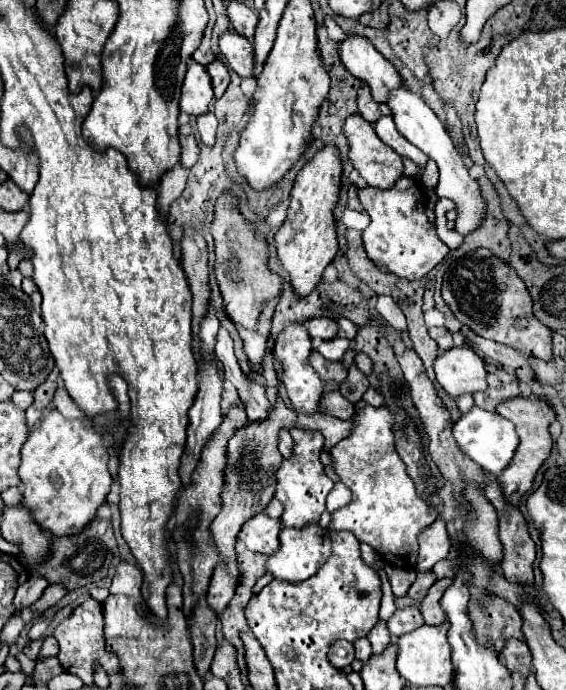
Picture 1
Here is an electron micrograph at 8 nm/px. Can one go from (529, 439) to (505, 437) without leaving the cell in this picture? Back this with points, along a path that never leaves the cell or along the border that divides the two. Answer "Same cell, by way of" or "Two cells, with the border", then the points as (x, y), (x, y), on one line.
Two cells, with the border (496, 412), (502, 418), (506, 418), (506, 420), (510, 420), (514, 424), (519, 438), (519, 444), (515, 449), (514, 457), (507, 465)

